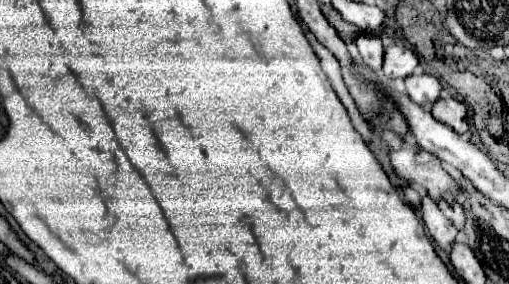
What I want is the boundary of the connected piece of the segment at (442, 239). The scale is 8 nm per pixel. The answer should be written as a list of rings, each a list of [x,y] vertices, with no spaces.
[[[425,196],[421,200],[421,212],[423,212],[425,228],[431,234],[431,238],[439,244],[441,250],[449,252],[451,246],[453,246],[453,242],[455,242],[457,228],[451,224],[449,218],[443,216],[443,212],[439,210],[439,206],[429,196]]]

